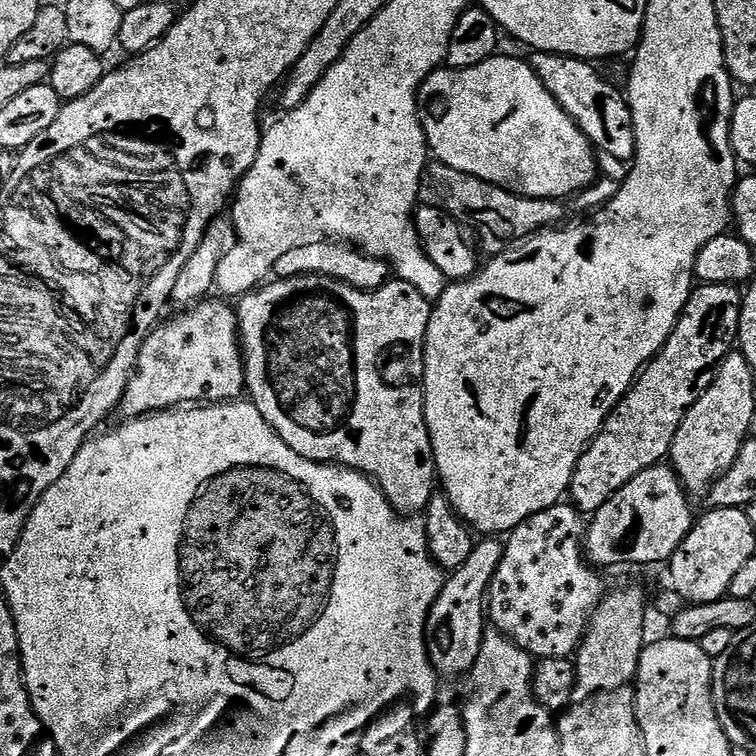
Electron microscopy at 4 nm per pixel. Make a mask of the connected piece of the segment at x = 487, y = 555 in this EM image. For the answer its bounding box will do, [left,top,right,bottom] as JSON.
[428,538,505,677]

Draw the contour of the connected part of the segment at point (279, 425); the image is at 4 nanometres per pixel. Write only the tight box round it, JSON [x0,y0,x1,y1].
[238,276,438,514]

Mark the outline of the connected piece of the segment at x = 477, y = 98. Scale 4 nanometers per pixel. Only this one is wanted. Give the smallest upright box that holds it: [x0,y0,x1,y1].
[420,54,598,201]

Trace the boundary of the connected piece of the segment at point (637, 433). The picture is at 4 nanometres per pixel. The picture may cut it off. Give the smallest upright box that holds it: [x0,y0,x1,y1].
[571,284,742,512]

